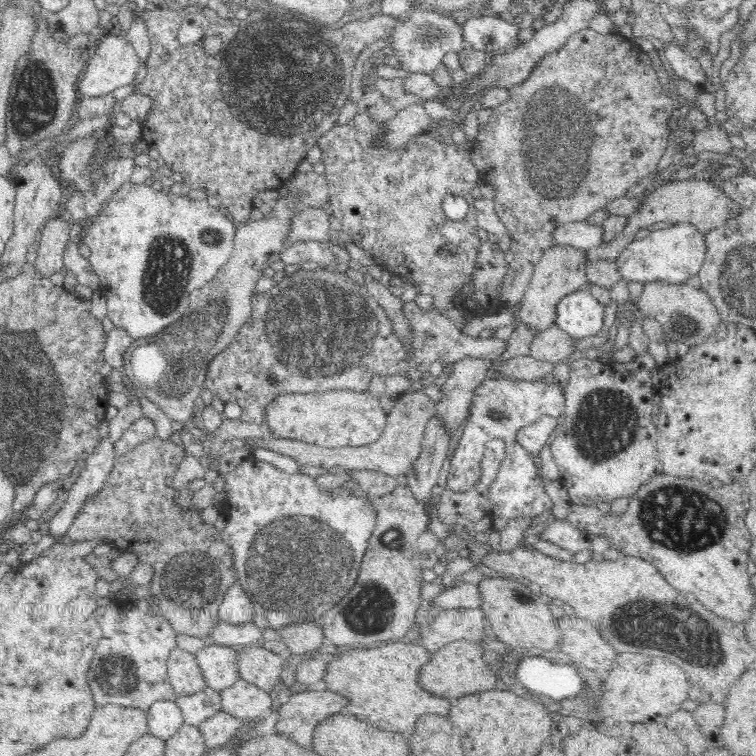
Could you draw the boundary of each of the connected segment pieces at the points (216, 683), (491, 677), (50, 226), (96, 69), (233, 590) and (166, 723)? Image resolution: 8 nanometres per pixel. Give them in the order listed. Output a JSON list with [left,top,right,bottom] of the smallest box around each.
[[194,642,240,692],[420,642,496,698],[33,218,75,278],[78,33,139,97],[218,584,253,625],[147,701,185,739]]

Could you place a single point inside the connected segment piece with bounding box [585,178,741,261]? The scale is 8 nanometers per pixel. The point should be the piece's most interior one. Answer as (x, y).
(704, 204)

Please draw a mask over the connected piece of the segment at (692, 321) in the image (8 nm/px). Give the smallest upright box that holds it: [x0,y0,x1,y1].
[635,274,724,362]

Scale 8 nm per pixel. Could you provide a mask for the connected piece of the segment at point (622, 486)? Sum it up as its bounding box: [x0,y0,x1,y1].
[551,355,662,505]

